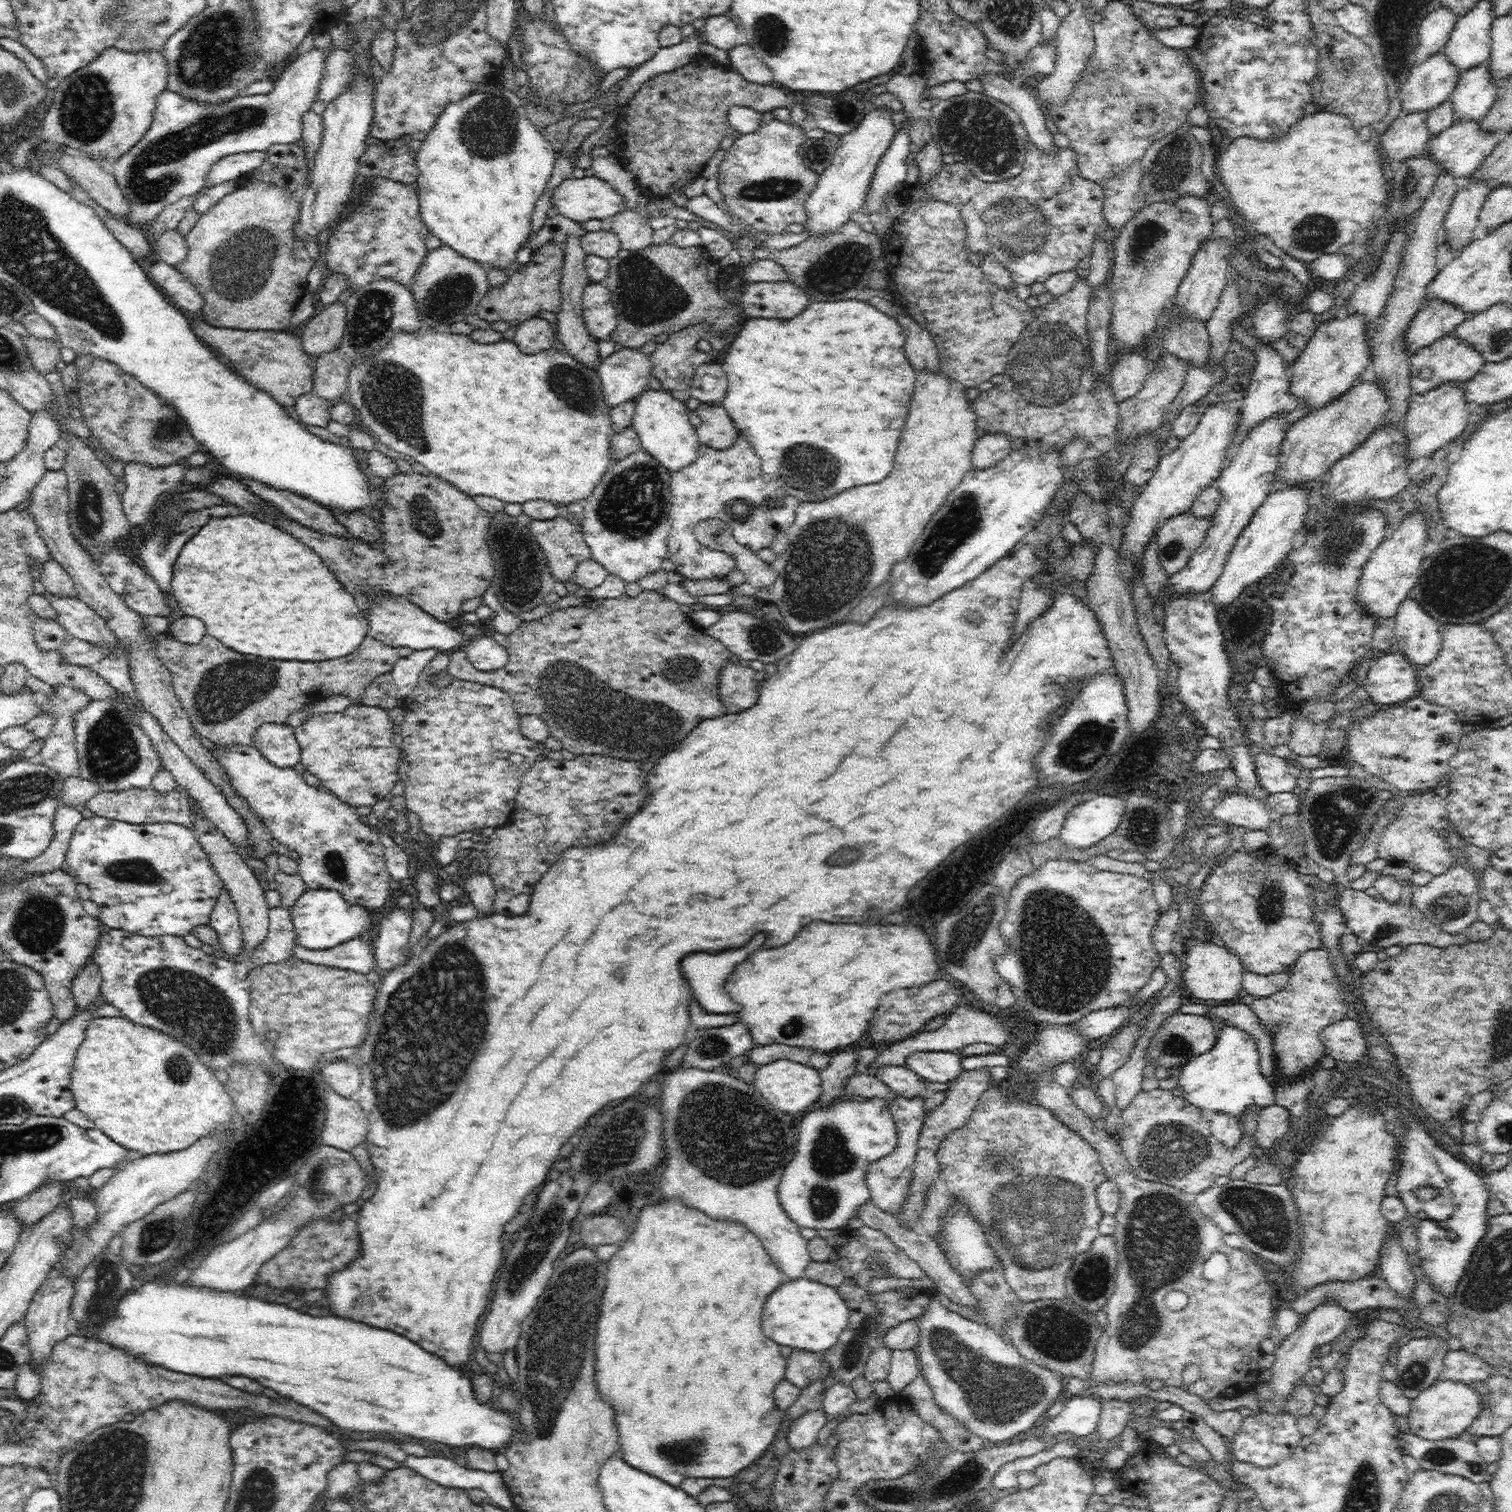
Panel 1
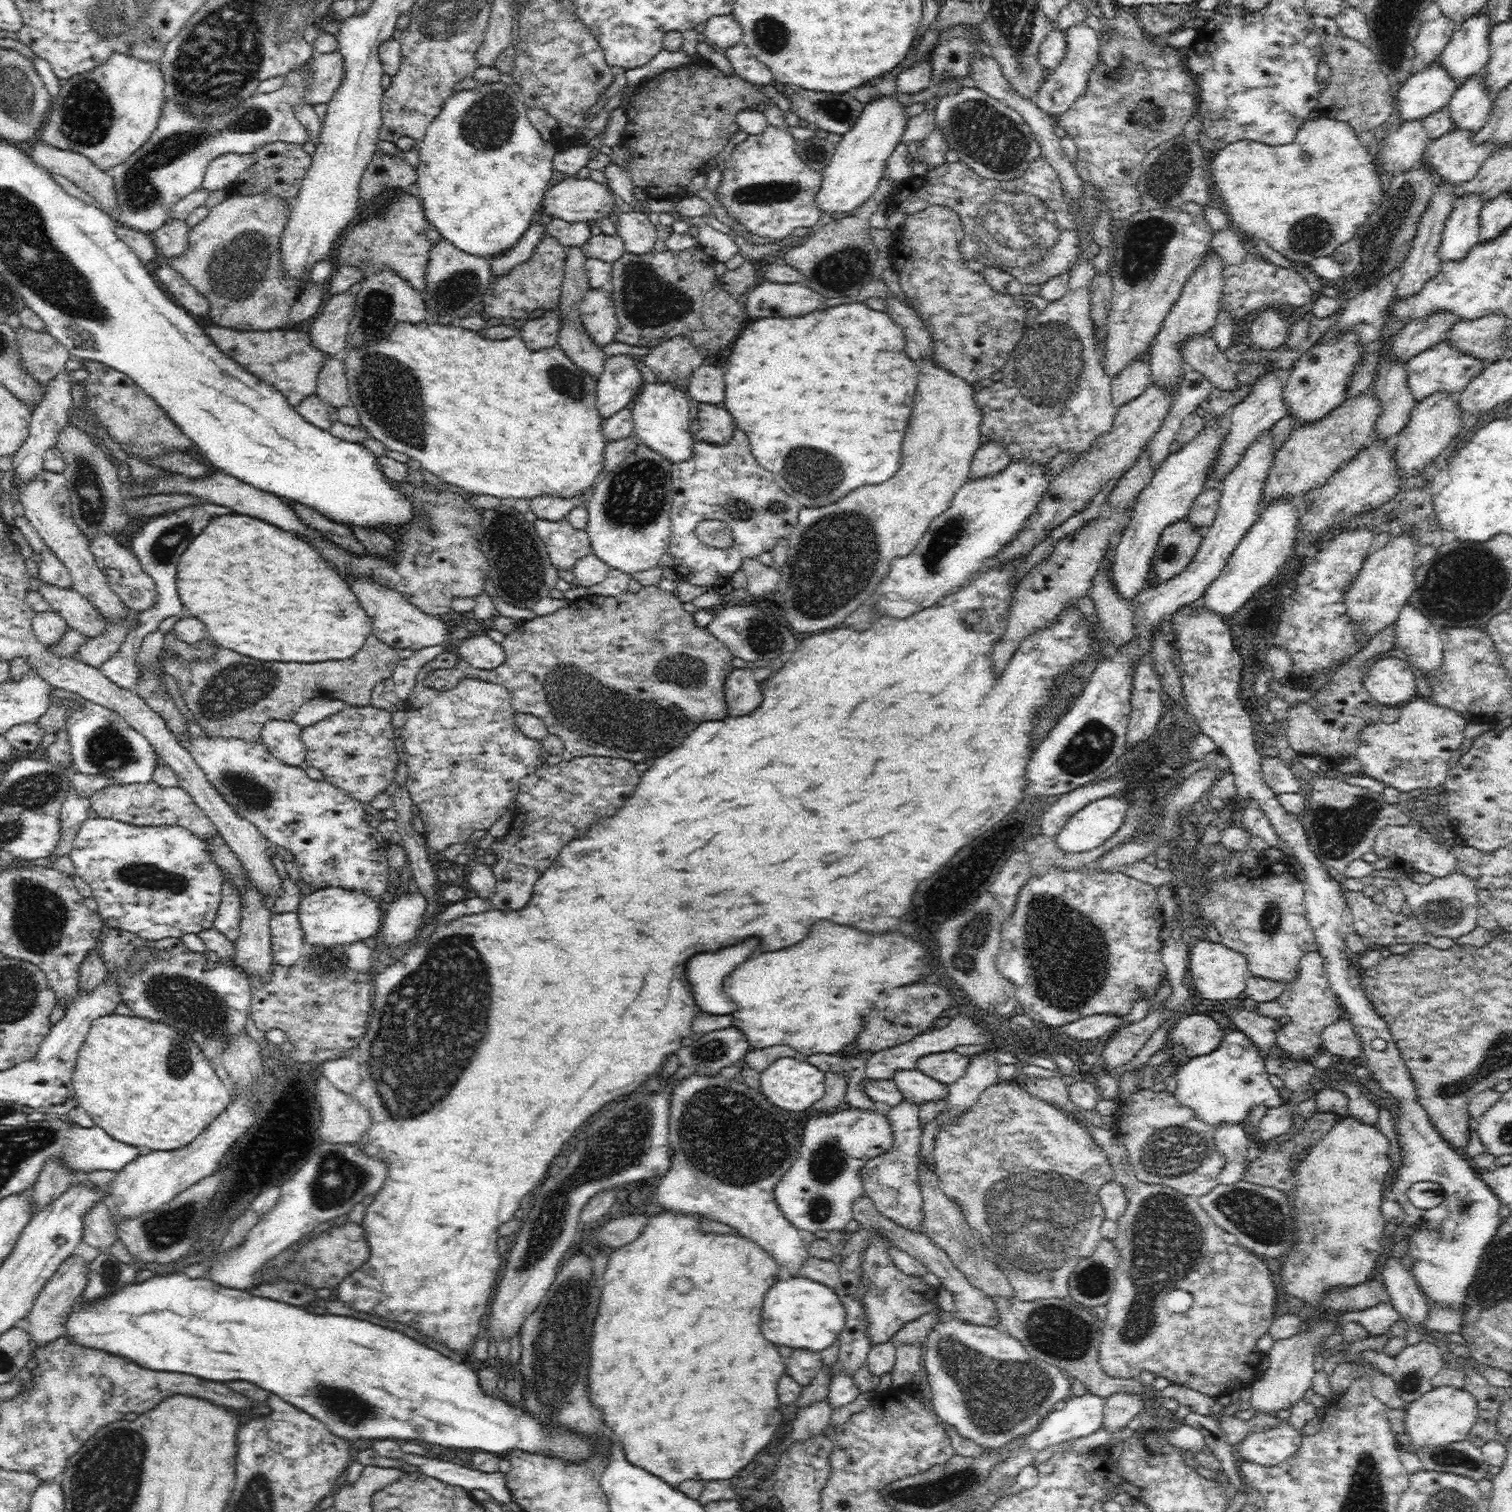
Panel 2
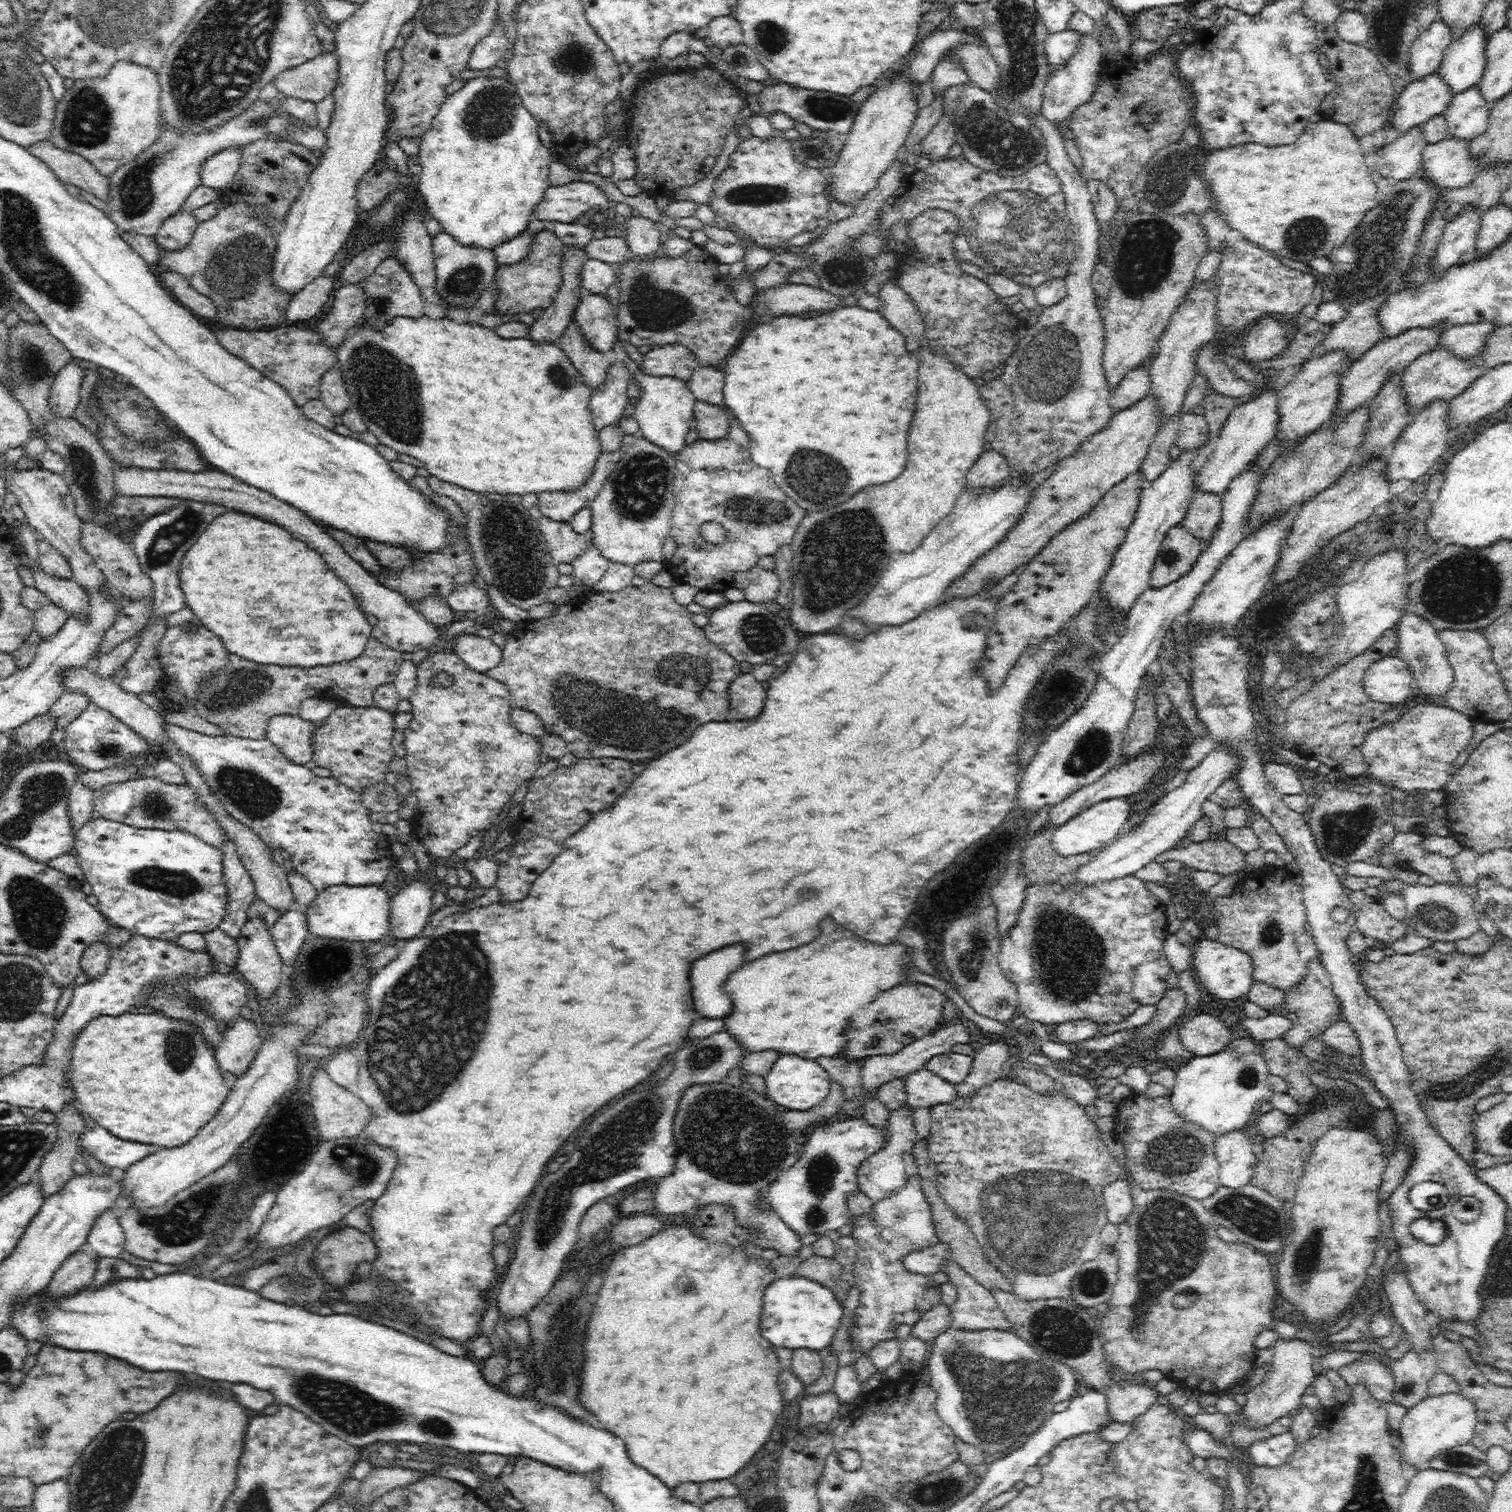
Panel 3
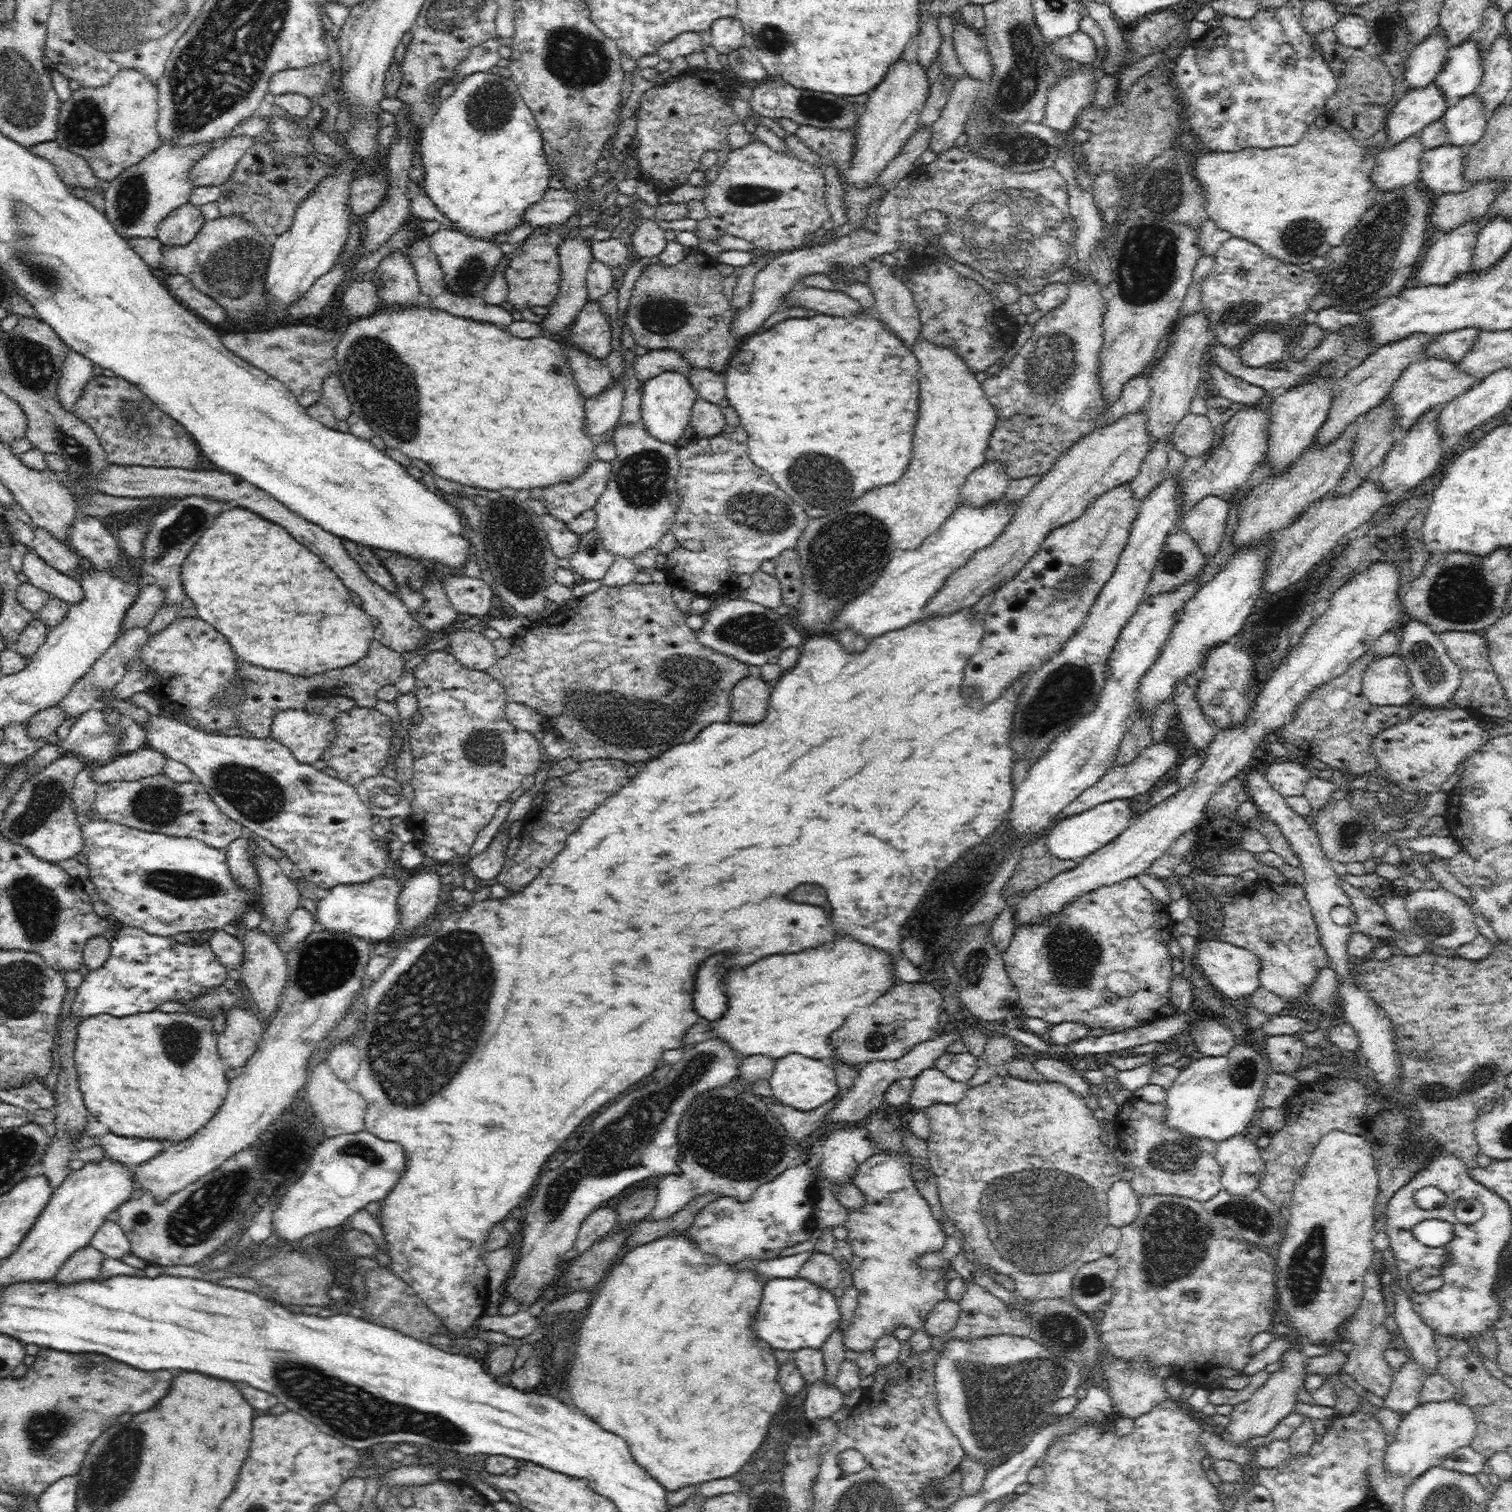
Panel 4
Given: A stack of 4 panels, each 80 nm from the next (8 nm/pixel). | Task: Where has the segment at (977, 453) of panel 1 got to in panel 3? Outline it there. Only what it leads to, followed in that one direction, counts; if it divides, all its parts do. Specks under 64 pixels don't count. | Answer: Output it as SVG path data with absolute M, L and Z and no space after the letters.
M997 450L983 451L980 458L970 467L966 477L967 488L984 490L1000 488L1010 480L1009 462Z

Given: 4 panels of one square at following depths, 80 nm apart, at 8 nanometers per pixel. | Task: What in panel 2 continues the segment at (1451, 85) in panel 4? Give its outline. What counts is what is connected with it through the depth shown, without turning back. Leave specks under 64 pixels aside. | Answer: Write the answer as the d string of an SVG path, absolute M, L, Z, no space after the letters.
M1483 11L1474 14L1456 28L1440 56L1441 65L1460 85L1470 76L1484 73L1490 58L1491 24Z

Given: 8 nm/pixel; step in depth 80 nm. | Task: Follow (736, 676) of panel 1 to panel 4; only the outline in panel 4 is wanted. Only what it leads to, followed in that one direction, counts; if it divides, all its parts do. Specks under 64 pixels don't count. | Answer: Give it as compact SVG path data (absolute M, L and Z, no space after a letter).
M751 675L738 682L731 691L731 721L738 724L762 722L772 690L772 684Z

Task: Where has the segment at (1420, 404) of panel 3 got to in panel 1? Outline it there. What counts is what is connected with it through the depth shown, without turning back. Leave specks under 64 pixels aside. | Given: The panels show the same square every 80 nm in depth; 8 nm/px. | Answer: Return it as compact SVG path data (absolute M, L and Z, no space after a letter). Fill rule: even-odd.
M1449 333L1430 346L1424 346L1424 348L1416 350L1411 355L1410 386L1416 394L1424 394L1428 390L1432 390L1440 384L1448 384L1448 382L1466 384L1482 370L1486 363L1485 358L1473 346L1469 346L1467 342L1457 338L1455 333ZM1424 370L1430 372L1430 376L1426 379L1418 374L1418 372L1424 372Z

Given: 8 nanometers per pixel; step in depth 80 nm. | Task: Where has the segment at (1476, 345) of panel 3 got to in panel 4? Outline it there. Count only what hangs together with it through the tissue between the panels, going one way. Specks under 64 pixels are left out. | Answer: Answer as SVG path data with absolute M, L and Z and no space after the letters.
M1470 327L1440 334L1425 348L1424 355L1460 362L1472 350L1481 332L1479 328Z

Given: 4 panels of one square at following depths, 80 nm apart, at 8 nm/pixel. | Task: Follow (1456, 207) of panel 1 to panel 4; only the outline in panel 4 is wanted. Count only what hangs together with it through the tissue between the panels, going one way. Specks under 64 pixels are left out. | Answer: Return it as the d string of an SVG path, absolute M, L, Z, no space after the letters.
M1478 221L1462 223L1448 232L1442 232L1425 247L1415 271L1412 284L1443 286L1457 280L1458 276L1466 276L1472 271L1472 257L1479 233Z

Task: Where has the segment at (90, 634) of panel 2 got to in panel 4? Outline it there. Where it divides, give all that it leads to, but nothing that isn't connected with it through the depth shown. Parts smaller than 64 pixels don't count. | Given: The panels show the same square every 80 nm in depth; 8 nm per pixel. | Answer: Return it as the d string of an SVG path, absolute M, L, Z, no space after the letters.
M34 549L27 550L21 570L28 577L28 582L36 588L70 603L70 606L84 598L78 577L74 574L64 574L50 567L48 563L42 561Z

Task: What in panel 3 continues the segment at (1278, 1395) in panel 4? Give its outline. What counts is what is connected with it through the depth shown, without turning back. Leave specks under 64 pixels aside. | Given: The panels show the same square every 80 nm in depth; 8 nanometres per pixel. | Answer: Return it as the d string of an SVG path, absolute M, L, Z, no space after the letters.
M1294 1338L1278 1339L1275 1342L1271 1369L1264 1375L1263 1382L1248 1392L1246 1404L1240 1410L1244 1419L1239 1420L1239 1423L1252 1428L1264 1428L1301 1406L1300 1399L1306 1389L1313 1385L1316 1376L1313 1369L1315 1358L1310 1353L1310 1346L1310 1342Z

